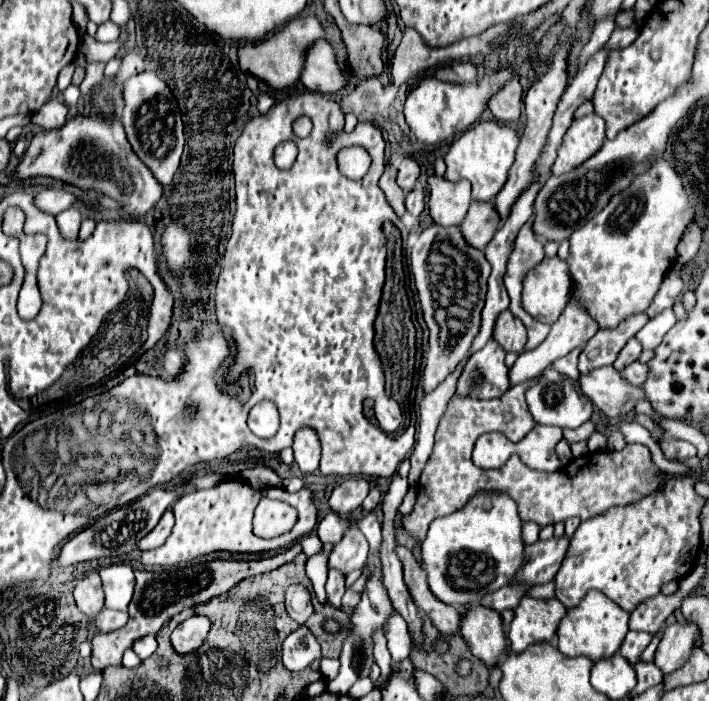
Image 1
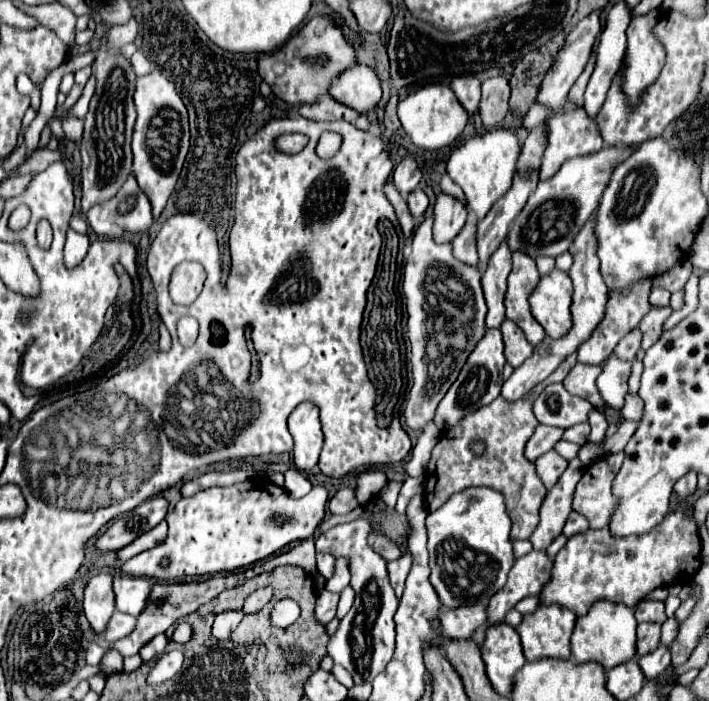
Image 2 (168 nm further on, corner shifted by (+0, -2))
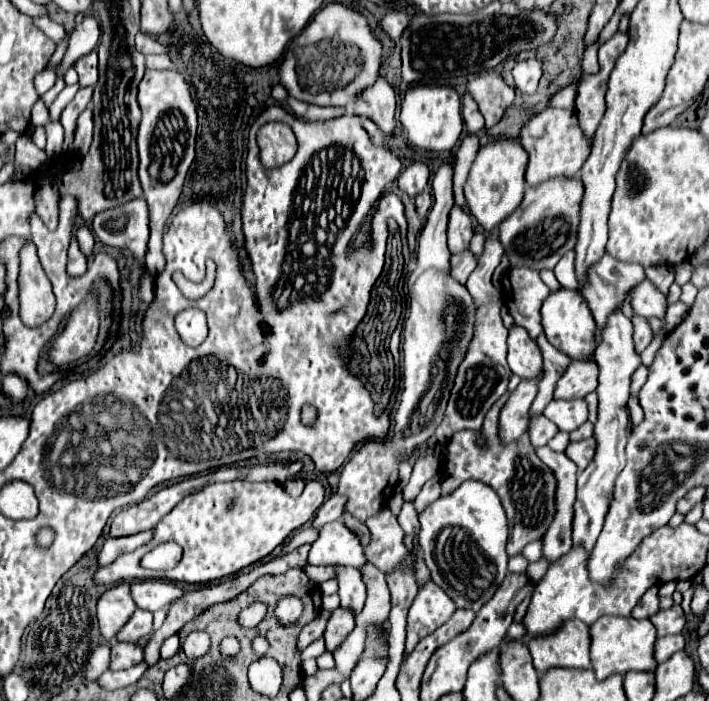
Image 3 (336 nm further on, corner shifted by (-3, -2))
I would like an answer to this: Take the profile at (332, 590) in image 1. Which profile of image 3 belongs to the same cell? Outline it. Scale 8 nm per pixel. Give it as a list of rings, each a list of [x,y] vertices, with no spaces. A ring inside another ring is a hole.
[[[322,610],[310,624],[306,624],[306,626],[300,630],[298,640],[296,640],[296,650],[298,650],[298,652],[302,652],[308,644],[312,644],[314,640],[318,640],[318,638],[324,634],[324,626],[326,626],[328,618],[330,618],[330,614],[324,614],[324,610]]]

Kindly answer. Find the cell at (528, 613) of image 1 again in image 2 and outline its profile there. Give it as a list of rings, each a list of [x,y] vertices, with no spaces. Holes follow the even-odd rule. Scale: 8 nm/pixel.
[[[557,604],[539,606],[533,614],[525,614],[517,628],[525,658],[529,662],[545,656],[569,658],[569,638],[573,626],[573,612]]]

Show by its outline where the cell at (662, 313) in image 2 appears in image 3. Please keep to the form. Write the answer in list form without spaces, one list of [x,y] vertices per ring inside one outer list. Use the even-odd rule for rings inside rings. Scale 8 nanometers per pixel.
[[[648,278],[630,290],[630,302],[634,312],[640,316],[664,318],[666,314],[666,296]]]

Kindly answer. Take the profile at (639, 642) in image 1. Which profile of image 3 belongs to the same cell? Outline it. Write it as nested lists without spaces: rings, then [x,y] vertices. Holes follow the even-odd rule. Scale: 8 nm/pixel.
[[[674,604],[674,606],[668,608],[668,610],[656,612],[656,614],[650,618],[650,622],[656,626],[658,636],[676,634],[676,632],[680,632],[680,630],[684,628],[684,624],[686,624],[686,614],[684,614],[682,606]]]

